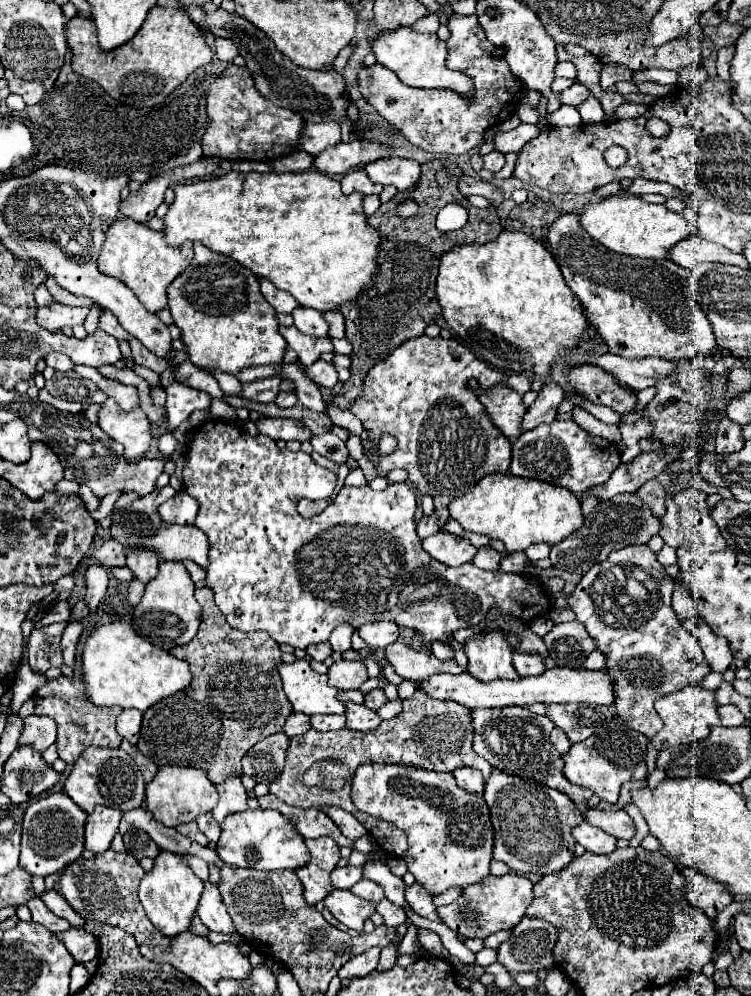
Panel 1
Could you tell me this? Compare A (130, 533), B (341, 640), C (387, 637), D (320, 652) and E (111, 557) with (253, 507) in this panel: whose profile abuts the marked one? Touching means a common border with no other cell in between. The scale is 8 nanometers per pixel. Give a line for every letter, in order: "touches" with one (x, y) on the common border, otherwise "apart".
A: touches (207, 541)
B: touches (340, 625)
C: touches (380, 620)
D: touches (315, 643)
E: apart

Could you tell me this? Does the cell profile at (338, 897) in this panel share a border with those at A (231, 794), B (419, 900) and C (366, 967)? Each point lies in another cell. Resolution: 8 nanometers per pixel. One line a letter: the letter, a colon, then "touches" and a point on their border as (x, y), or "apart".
A: apart
B: apart
C: apart

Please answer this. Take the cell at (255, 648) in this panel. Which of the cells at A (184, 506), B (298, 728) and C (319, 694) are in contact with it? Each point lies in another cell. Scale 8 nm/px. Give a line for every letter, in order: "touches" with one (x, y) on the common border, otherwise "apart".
A: apart
B: touches (285, 720)
C: touches (282, 687)

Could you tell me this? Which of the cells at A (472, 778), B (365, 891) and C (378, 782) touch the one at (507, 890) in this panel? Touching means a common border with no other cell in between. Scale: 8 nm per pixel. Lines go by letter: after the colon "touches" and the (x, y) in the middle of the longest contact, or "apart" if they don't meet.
A: apart
B: apart
C: touches (475, 882)

